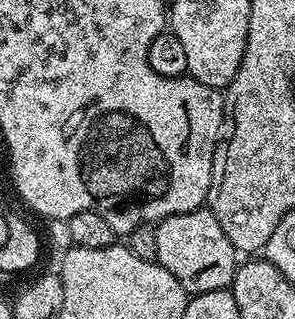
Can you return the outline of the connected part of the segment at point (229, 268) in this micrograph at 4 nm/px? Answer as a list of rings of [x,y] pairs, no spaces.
[[[207,208],[179,212],[175,216],[162,218],[155,226],[155,252],[157,263],[184,288],[186,295],[227,290],[232,287],[233,277],[239,265],[239,252],[227,240],[227,232],[219,220]]]

